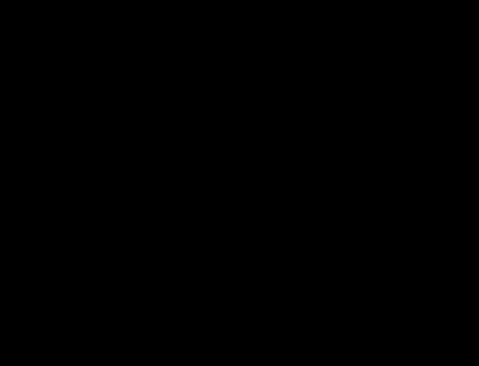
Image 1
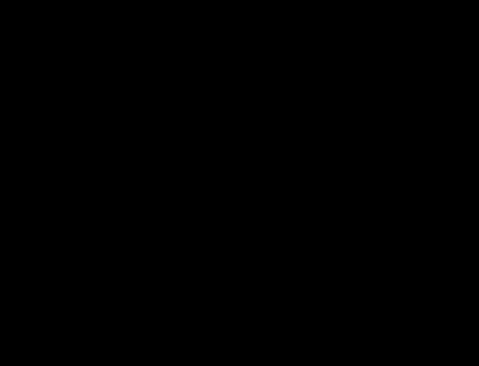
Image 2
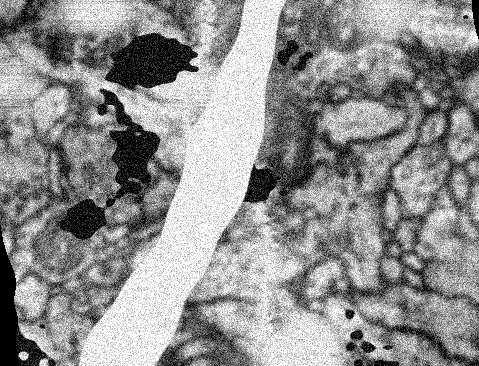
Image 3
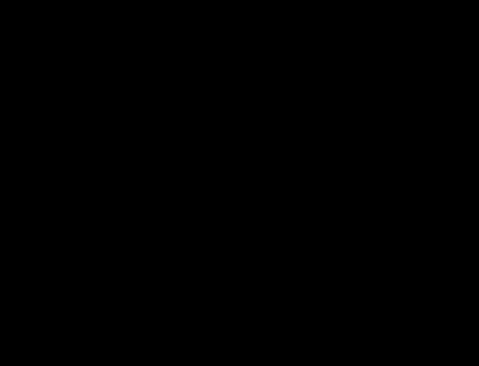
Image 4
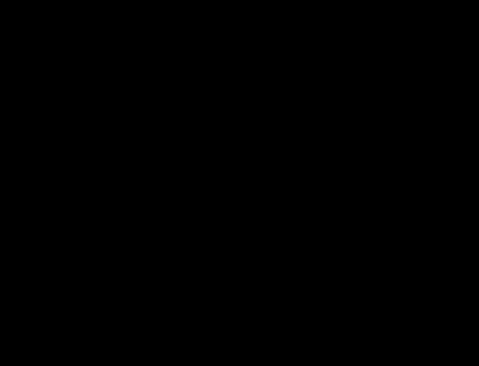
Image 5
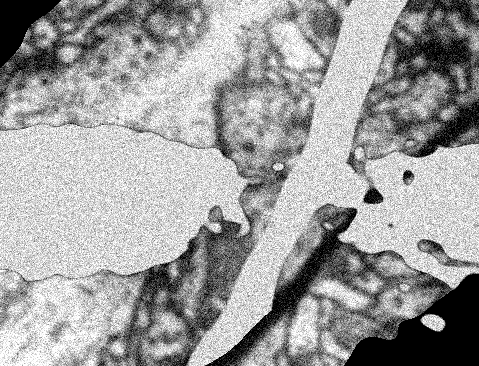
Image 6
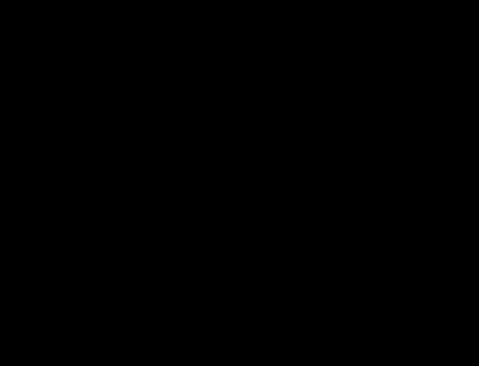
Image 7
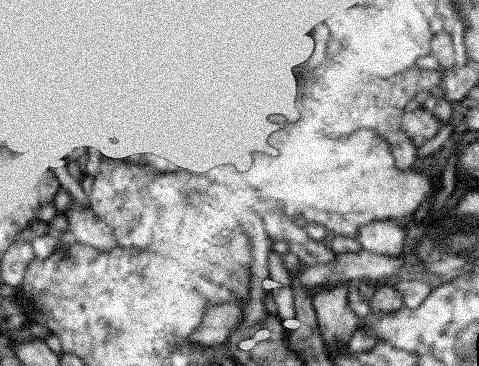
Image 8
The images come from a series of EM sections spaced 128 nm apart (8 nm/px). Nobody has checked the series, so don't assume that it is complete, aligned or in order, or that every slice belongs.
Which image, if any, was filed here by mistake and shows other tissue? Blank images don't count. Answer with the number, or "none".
none

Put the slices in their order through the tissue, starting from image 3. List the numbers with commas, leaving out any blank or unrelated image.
3, 8, 6

